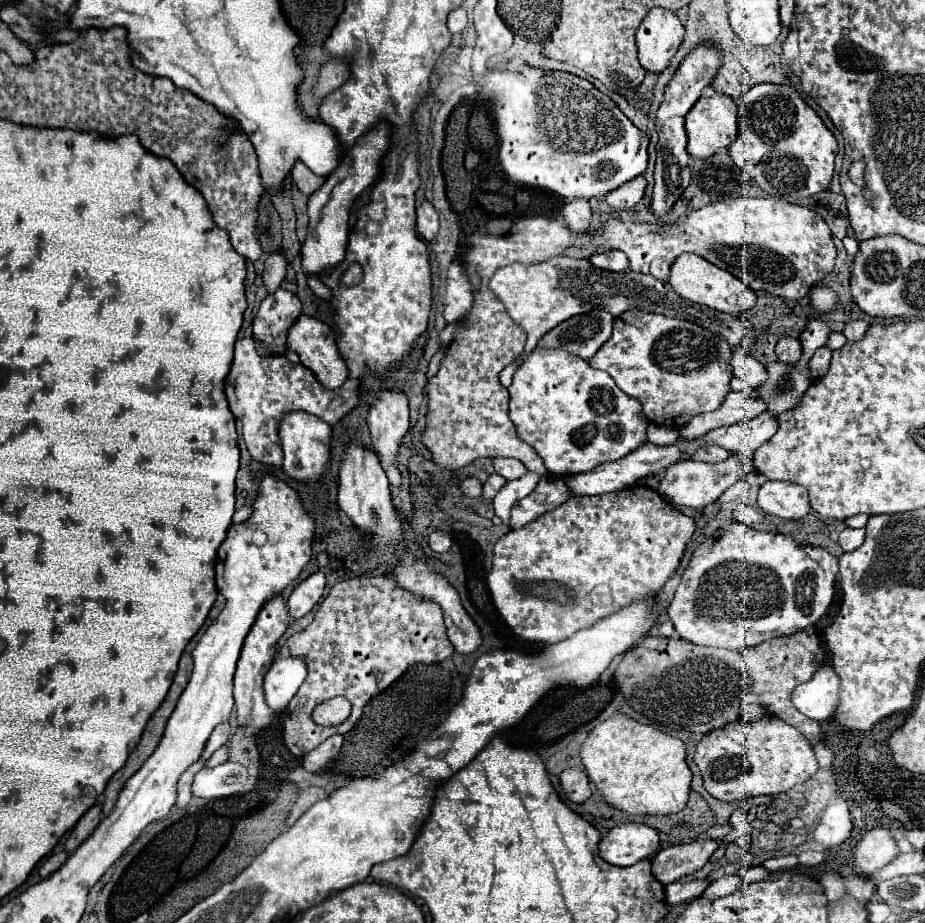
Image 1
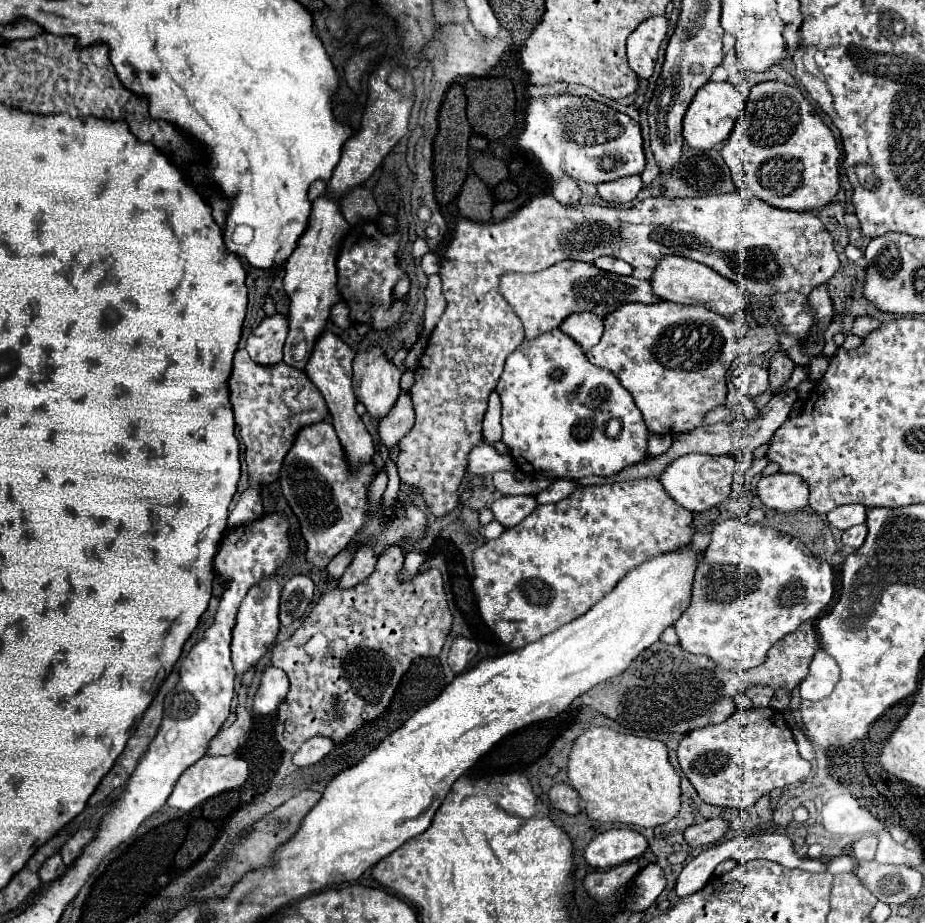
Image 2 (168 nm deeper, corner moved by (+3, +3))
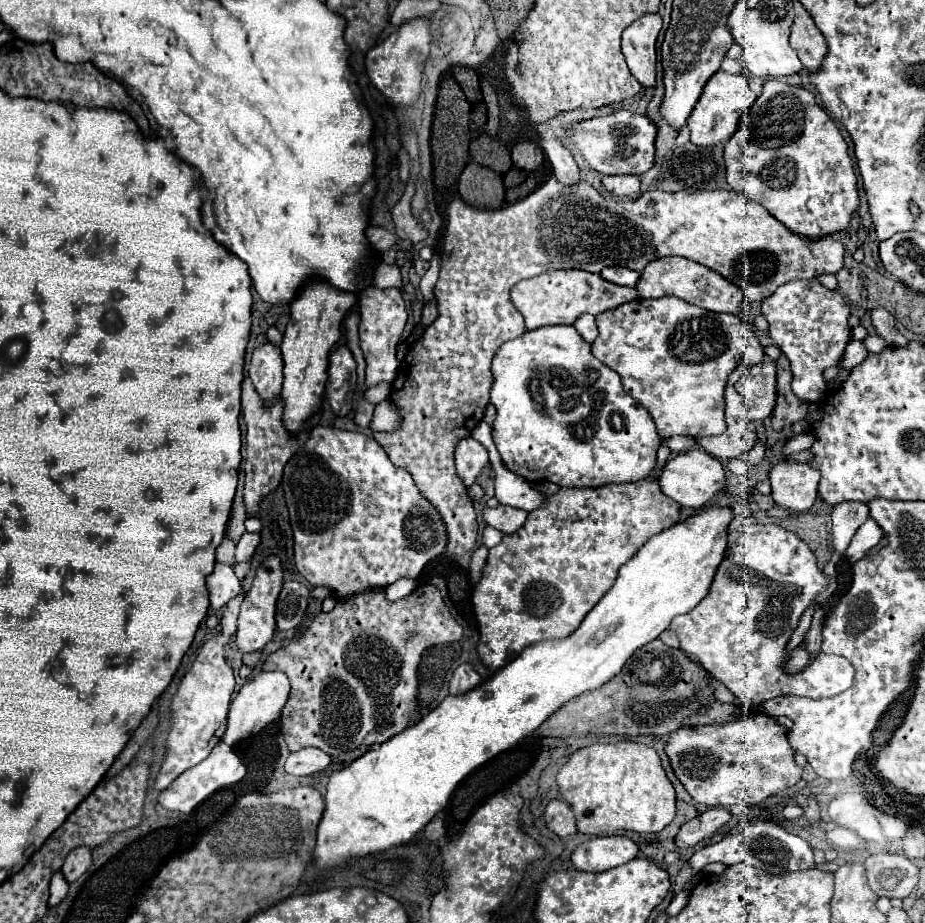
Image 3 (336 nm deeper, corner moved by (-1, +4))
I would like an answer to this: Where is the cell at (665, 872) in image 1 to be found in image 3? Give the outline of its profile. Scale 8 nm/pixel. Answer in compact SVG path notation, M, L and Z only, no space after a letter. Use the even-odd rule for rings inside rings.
M713 807L707 809L705 813L697 815L695 819L691 819L689 823L685 823L679 831L679 843L687 845L695 845L705 841L707 837L711 837L721 825L725 825L729 821L729 811L723 807Z

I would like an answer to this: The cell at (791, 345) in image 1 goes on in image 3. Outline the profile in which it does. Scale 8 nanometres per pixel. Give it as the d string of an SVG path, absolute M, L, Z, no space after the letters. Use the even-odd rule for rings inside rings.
M781 355L777 359L777 405L773 411L771 425L775 431L783 431L797 421L803 421L809 413L809 405L793 395L791 391L791 369L789 359Z

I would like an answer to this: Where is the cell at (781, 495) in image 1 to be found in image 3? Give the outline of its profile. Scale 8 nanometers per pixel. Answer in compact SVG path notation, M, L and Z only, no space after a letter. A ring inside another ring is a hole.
M783 461L777 463L771 473L771 497L777 505L805 513L817 499L817 485L819 485L821 473L813 469L809 463L797 463L797 461Z

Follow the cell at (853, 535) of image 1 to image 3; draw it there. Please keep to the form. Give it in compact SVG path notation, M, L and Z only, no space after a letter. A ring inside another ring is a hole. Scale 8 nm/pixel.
M869 517L855 533L855 537L851 539L851 545L847 547L847 559L849 563L855 563L859 559L863 559L881 539L883 539L883 529Z

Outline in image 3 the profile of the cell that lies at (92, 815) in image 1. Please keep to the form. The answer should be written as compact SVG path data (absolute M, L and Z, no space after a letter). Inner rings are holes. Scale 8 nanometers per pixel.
M77 847L73 849L67 857L65 857L65 863L61 867L61 873L65 877L67 883L73 883L77 881L87 869L91 867L91 851L87 847Z

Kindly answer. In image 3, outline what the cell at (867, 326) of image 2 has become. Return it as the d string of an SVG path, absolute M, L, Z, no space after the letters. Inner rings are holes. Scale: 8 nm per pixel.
M873 309L871 313L871 321L873 327L877 329L877 333L887 341L887 345L891 347L905 347L907 339L895 329L895 315L889 313L887 309Z

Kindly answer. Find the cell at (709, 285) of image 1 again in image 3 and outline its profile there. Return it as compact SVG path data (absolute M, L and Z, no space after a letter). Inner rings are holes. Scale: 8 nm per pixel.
M663 257L663 259L651 261L639 277L637 293L641 299L657 299L657 297L673 295L673 297L679 297L687 303L693 303L697 307L703 307L715 313L739 313L743 305L741 289L737 289L733 283L729 283L719 273L709 271L705 265L699 265L683 257Z

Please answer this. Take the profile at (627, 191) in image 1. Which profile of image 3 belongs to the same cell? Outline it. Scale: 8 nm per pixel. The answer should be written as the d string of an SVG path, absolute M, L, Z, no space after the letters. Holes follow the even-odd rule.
M605 175L603 187L615 197L635 197L639 195L637 175Z

